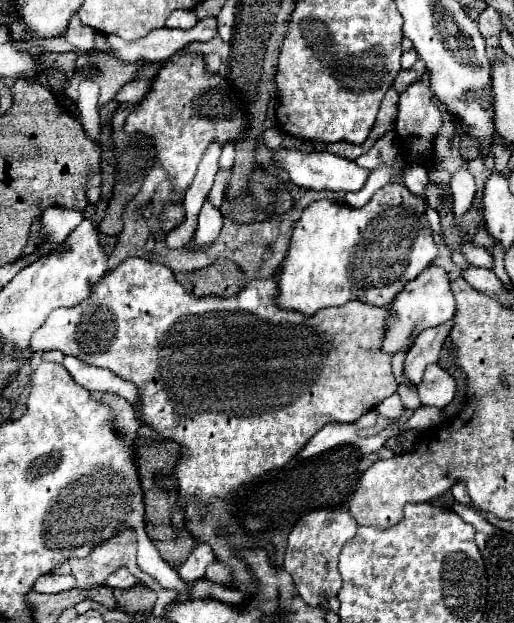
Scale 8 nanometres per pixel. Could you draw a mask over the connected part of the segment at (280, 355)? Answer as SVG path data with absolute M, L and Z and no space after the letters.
M132 257L132 259L126 259L124 263L120 263L112 273L104 275L96 283L96 287L92 289L92 295L84 301L84 305L76 305L72 309L60 307L60 309L52 311L50 317L46 319L46 323L32 337L32 351L36 351L36 353L58 349L64 355L74 355L74 357L86 361L88 365L106 367L112 373L116 373L118 377L132 381L140 389L146 425L156 429L162 437L174 439L184 449L184 457L176 465L176 477L180 481L180 503L172 515L172 525L176 529L180 529L184 525L182 507L188 503L188 499L192 495L196 495L198 503L202 503L202 505L208 505L214 497L228 497L230 493L234 493L234 489L254 481L258 475L264 475L272 469L284 467L324 425L328 425L332 421L354 423L364 413L368 413L378 403L382 403L382 399L390 397L396 391L396 381L394 381L394 375L390 369L390 355L380 351L380 345L384 339L384 321L388 319L388 311L384 307L372 307L362 301L348 301L342 307L320 309L314 317L306 317L302 313L292 313L292 311L280 309L276 305L276 291L278 291L278 287L272 279L266 279L266 281L256 279L256 281L248 283L238 295L228 297L228 299L192 297L190 293L184 291L184 287L180 283L176 283L170 267L156 263L156 261Z

